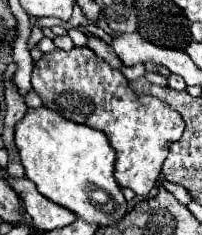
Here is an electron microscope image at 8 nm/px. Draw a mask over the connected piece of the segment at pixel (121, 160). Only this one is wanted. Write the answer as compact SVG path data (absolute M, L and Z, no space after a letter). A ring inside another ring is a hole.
M74 46L72 50L52 50L34 62L32 88L42 98L44 106L62 114L66 120L102 130L116 150L116 182L146 196L158 182L162 162L170 144L180 140L184 132L182 116L158 98L142 98L132 92L126 76L110 68L88 46Z

